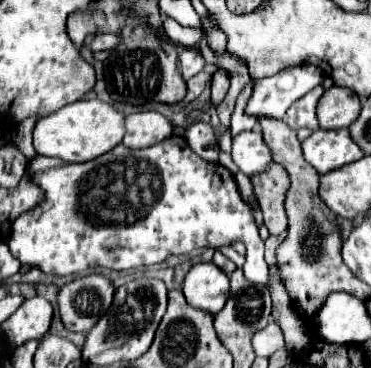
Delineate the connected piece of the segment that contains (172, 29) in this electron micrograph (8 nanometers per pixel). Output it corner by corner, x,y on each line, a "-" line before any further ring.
165,16
163,18
163,30
167,32
169,38
185,44
185,46
191,46
191,44
197,44
201,40
201,32
199,30
193,30
193,28
185,28
181,24
177,24
173,18

